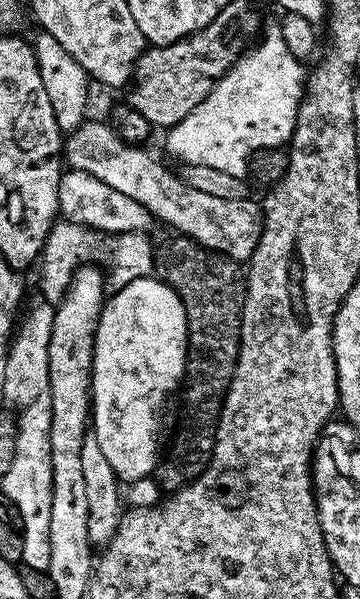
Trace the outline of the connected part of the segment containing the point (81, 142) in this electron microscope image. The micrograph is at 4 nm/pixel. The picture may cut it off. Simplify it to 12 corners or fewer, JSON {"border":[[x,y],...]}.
{"border":[[84,121],[65,159],[180,236],[236,261],[263,232],[251,197],[201,193],[110,122]]}

